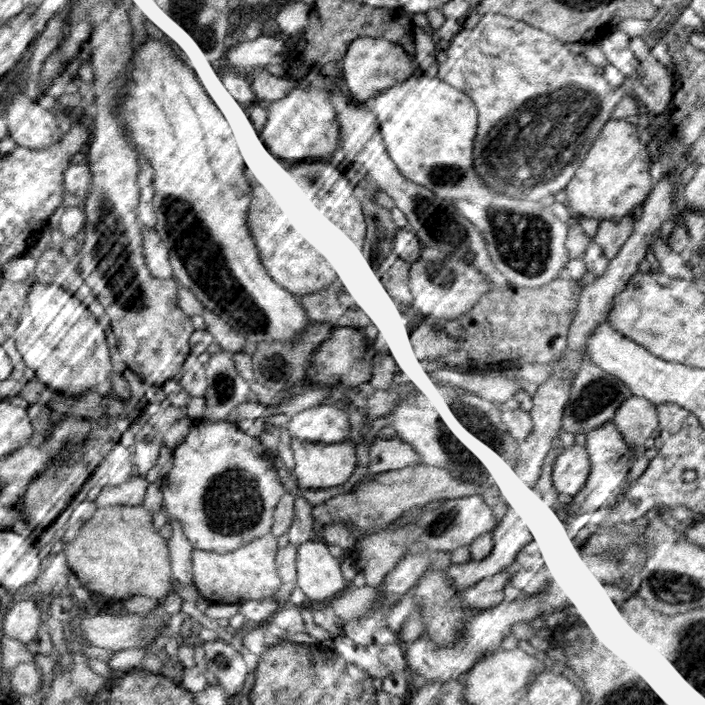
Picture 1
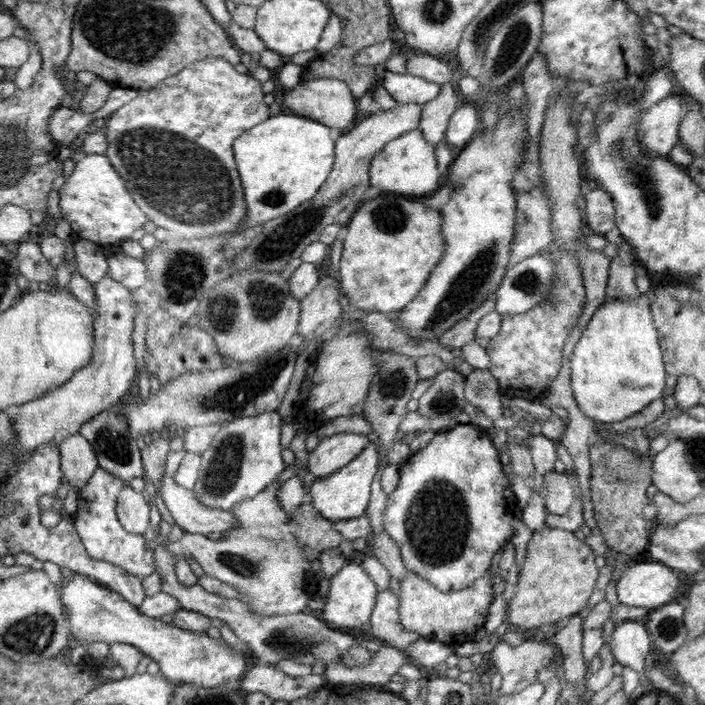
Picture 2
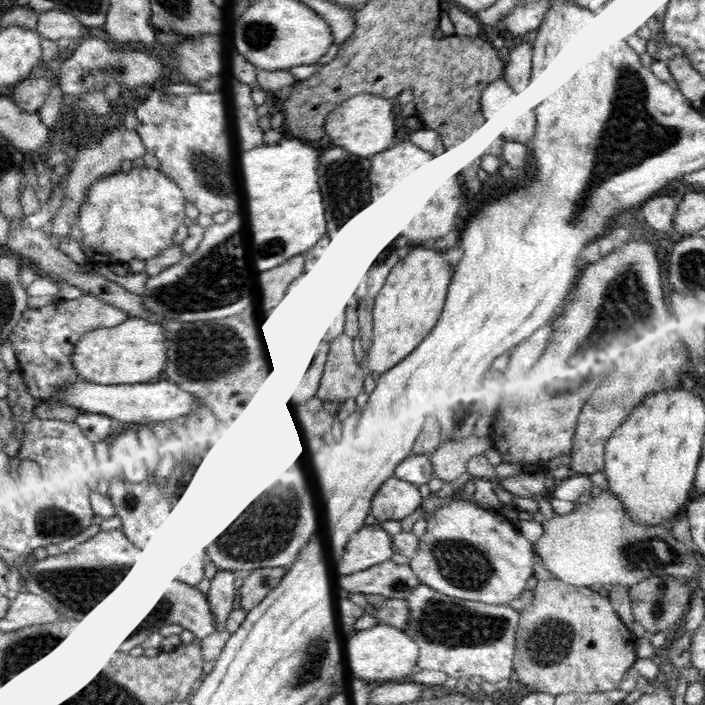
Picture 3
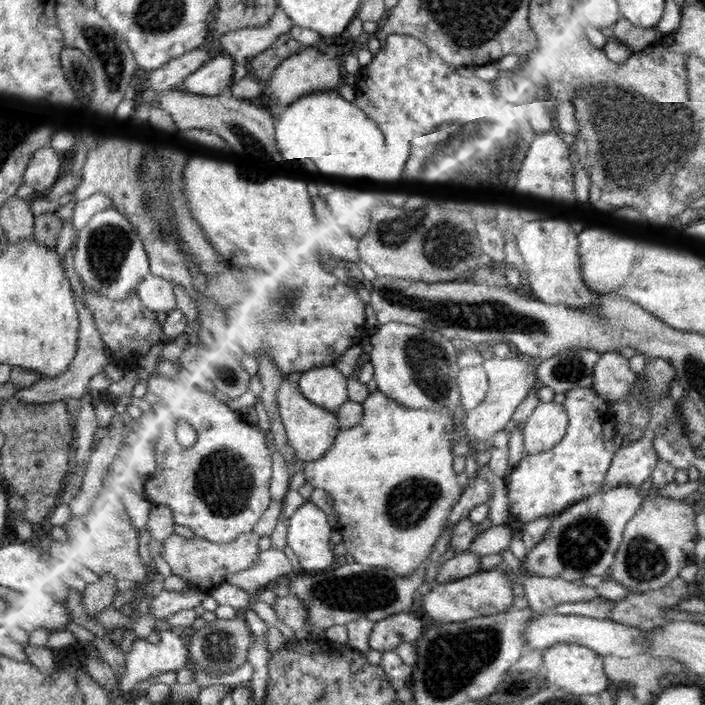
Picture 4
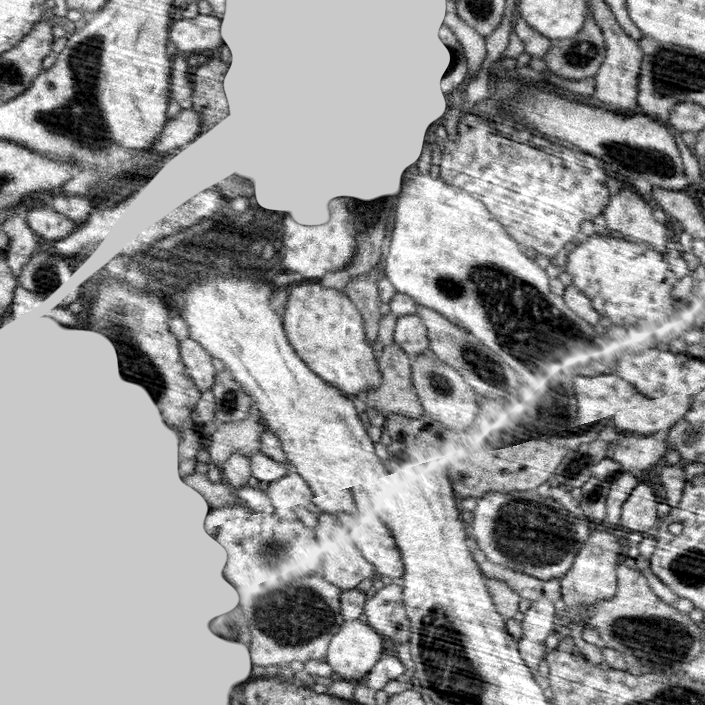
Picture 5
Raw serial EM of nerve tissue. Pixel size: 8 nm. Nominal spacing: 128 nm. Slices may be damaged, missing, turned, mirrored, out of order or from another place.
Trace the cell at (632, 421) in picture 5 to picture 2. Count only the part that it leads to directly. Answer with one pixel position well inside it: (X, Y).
(39, 342)

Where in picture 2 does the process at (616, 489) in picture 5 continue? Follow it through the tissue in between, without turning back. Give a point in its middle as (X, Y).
(96, 518)

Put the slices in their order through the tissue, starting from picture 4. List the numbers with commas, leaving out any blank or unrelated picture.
4, 2, 1, 3, 5

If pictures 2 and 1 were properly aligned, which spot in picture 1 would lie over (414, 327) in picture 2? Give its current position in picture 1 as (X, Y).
(258, 309)

